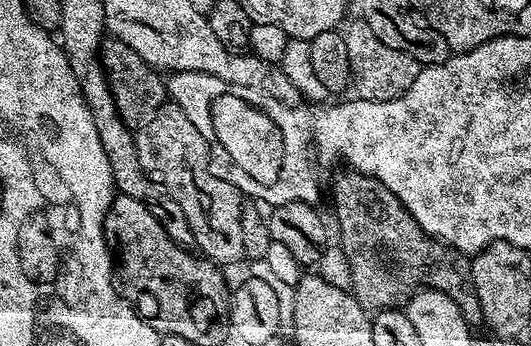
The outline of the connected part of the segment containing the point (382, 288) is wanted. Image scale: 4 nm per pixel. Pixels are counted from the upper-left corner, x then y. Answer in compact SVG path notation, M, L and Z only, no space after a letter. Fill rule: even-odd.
M346 171L345 180L333 184L333 212L337 215L337 228L341 231L339 247L347 254L351 266L353 297L370 313L382 310L397 310L409 303L409 297L421 290L432 290L447 294L459 306L463 318L470 326L482 323L479 294L475 294L475 282L471 282L471 260L464 252L456 252L440 240L434 240L415 222L414 218L391 190L379 181L364 176L362 172Z

